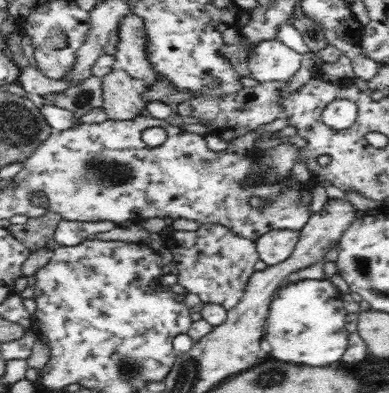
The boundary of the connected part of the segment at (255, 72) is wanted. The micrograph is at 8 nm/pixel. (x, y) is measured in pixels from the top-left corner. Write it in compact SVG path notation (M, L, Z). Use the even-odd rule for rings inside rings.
M273 39L256 44L245 65L257 83L284 82L296 75L301 60L301 53Z

